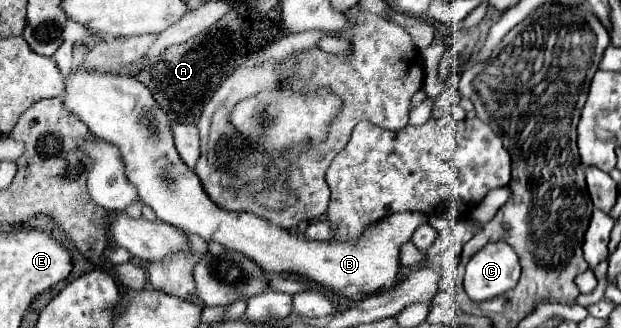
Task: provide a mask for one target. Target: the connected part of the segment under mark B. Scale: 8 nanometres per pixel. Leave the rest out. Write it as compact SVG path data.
M74 68L66 76L62 100L64 108L80 118L96 138L120 150L128 182L138 188L142 204L150 206L160 222L196 234L206 242L218 242L228 250L236 250L250 260L256 260L256 264L268 272L298 272L308 280L332 288L348 300L358 302L374 292L392 288L398 282L400 246L412 238L418 226L428 222L426 214L402 212L378 220L354 240L308 240L304 234L292 234L256 214L226 212L218 208L206 196L194 170L180 160L168 116L162 112L152 92L136 78L116 72Z

